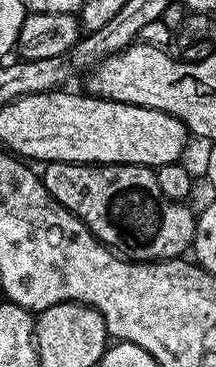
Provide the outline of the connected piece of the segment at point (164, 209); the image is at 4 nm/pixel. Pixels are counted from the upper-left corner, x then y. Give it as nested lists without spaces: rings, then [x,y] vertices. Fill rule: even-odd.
[[[49,162],[44,165],[44,168],[45,188],[51,194],[51,198],[55,198],[55,202],[59,202],[67,211],[80,218],[91,230],[93,237],[101,241],[106,248],[116,252],[118,256],[134,262],[152,262],[154,260],[176,260],[190,251],[193,235],[196,234],[197,216],[188,203],[169,200],[165,197],[163,190],[159,190],[159,182],[154,169],[144,168],[142,164],[68,164],[67,162]]]

